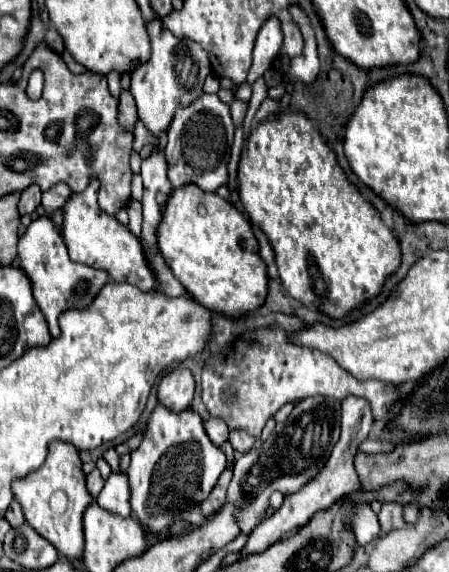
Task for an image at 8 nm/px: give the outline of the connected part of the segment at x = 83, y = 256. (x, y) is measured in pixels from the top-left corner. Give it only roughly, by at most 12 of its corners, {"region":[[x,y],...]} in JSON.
{"region":[[83,193],[65,203],[69,257],[155,289],[141,241]]}

